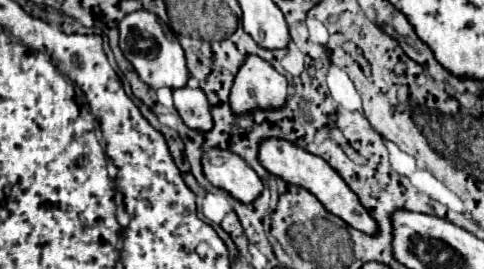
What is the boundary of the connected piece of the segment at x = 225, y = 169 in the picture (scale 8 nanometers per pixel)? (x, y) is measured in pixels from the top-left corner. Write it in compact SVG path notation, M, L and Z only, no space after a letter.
M206 151L202 155L202 169L206 179L242 203L254 201L262 191L262 181L256 171L232 151Z

